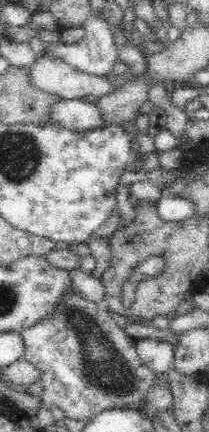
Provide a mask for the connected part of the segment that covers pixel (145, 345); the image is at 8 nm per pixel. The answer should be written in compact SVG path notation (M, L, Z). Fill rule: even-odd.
M154 338L135 339L135 347L140 360L156 372L166 372L172 368L174 348L166 341Z

